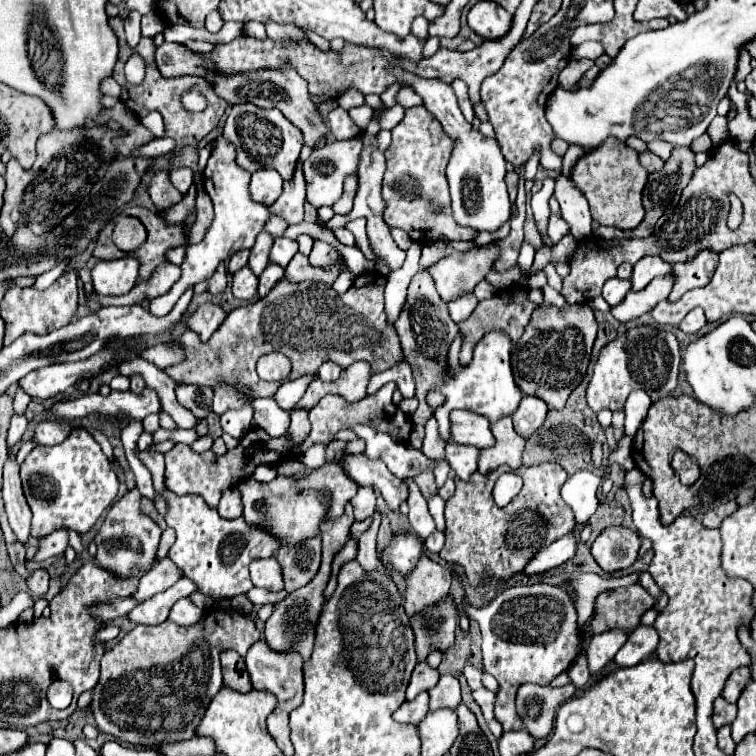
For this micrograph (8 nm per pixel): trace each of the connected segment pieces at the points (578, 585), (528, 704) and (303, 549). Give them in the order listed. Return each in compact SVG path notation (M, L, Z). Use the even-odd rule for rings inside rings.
M589 573L587 577L585 575L573 577L571 583L573 583L573 589L577 593L575 607L577 607L577 615L579 615L579 619L577 619L579 631L583 631L585 621L593 615L593 601L595 601L595 597L601 591L617 589L617 587L625 587L625 585L637 583L637 577L639 577L639 573L631 573L631 575L619 577L619 579L603 579L601 575L593 575L593 573Z
M521 685L517 691L517 713L523 719L525 729L531 737L547 737L553 729L557 709L575 695L573 685L565 687L543 687L543 685Z
M321 537L307 539L297 547L285 547L277 551L279 565L283 569L285 591L291 593L307 585L321 565Z

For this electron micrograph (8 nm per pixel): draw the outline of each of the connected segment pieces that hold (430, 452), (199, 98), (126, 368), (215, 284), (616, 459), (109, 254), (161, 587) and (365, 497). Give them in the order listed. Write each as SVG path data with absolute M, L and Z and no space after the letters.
M431 417L431 419L427 421L425 431L427 431L427 435L425 435L425 439L423 439L421 451L423 451L427 457L431 457L431 459L439 459L439 461L445 459L445 447L443 447L443 443L441 443L441 439L437 439L437 419L435 419L435 417Z
M193 87L183 95L183 107L189 111L203 111L205 109L205 97Z
M135 357L135 359L121 361L119 373L121 375L137 375L139 373L145 379L147 387L157 391L159 401L161 401L161 411L169 413L181 429L193 429L195 427L195 421L197 421L195 415L189 415L189 411L185 411L185 407L181 407L177 403L175 383L163 369L159 369L157 365L145 361L141 357Z
M221 263L221 267L217 267L217 273L215 273L209 281L199 283L193 291L195 291L195 295L199 295L199 293L203 293L203 291L209 291L209 293L223 293L225 287L227 287L227 265Z
M623 437L619 443L617 443L617 449L611 453L611 463L619 463L625 471L633 469L635 463L633 463L633 457L631 457L631 443L633 439L631 437Z
M109 221L109 223L101 229L101 233L99 233L99 237L97 237L97 243L95 243L95 249L93 249L93 255L95 255L97 259L121 259L121 257L127 257L127 253L123 253L121 249L117 249L117 245L115 245L113 239L111 239L113 225L115 225L115 221Z
M163 557L153 565L153 569L149 573L145 573L139 579L139 585L137 585L135 593L131 595L131 599L135 599L137 603L143 603L149 597L169 589L177 579L181 579L181 571L169 557Z
M359 487L357 495L351 499L355 509L355 521L363 521L375 513L375 491L373 487Z

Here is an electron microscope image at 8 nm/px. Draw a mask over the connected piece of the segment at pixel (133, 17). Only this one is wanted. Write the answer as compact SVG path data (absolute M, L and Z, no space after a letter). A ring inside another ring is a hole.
M131 11L127 21L125 21L125 37L127 37L127 43L131 47L135 47L141 39L141 13L139 11Z

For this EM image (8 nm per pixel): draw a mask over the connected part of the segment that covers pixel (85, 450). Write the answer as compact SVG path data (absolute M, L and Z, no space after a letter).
M73 427L69 439L59 445L37 445L21 465L21 481L27 503L33 511L33 537L43 537L55 529L75 529L87 533L99 515L117 497L119 479L111 461L101 451L93 435L83 427Z

